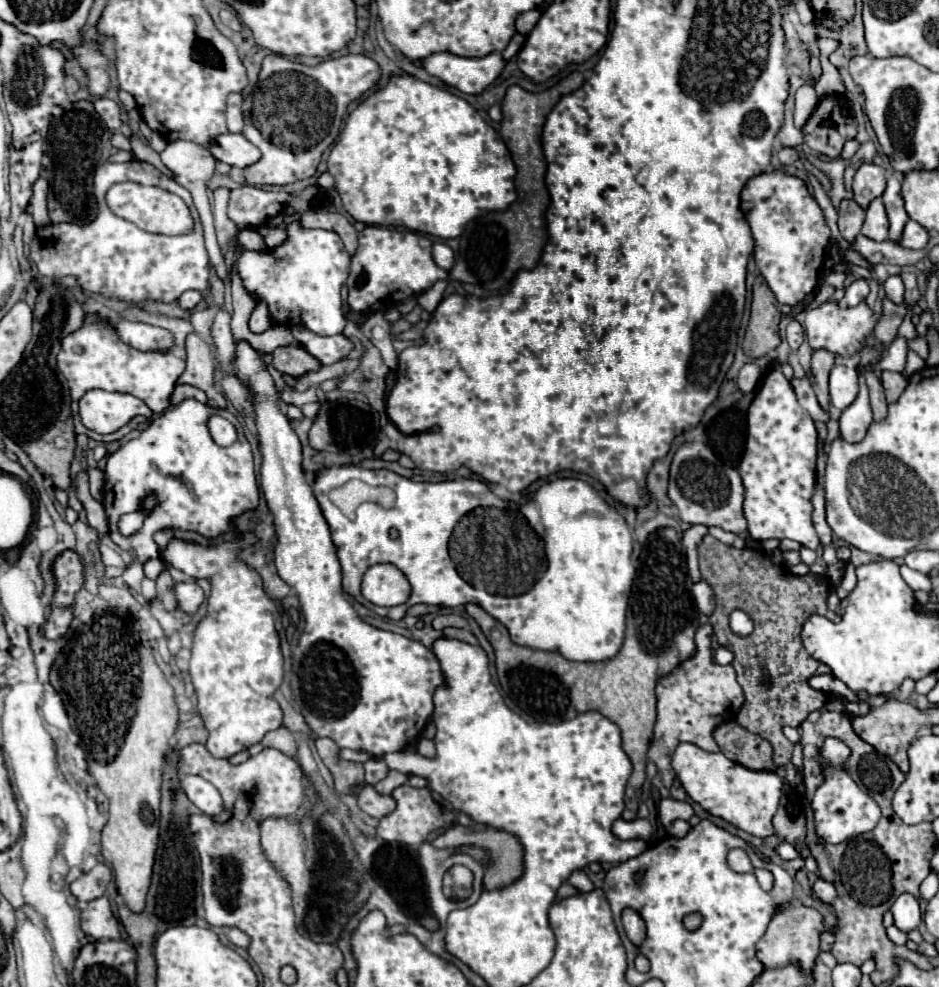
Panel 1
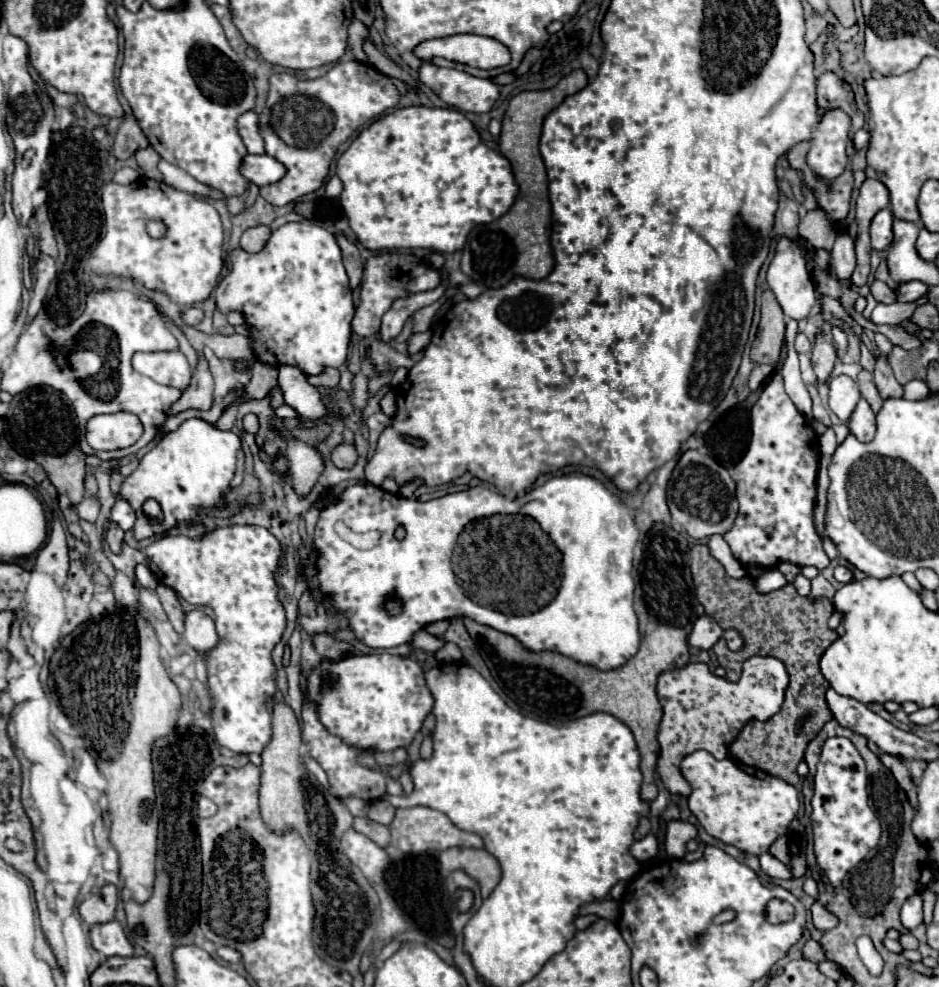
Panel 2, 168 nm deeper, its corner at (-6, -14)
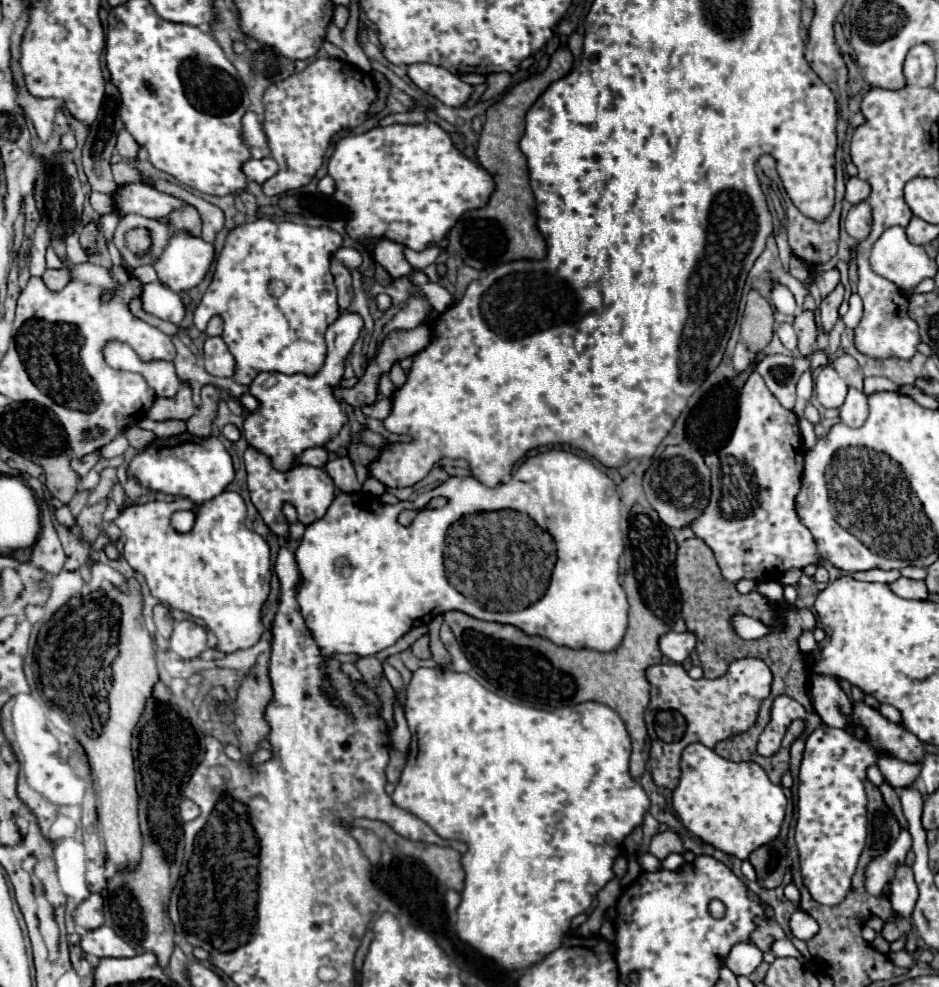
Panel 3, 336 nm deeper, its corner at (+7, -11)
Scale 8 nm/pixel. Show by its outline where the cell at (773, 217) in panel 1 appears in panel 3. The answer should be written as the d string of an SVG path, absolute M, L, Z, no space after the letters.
M774 285L772 295L770 295L770 301L772 301L772 305L774 305L780 313L784 313L784 315L794 315L794 313L796 313L794 295L792 295L784 285Z

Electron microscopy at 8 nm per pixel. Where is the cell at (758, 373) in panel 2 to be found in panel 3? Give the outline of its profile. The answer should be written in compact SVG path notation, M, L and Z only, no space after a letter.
M738 343L738 345L736 345L736 351L734 351L734 357L732 357L734 369L736 369L738 373L744 371L744 369L752 363L752 359L754 359L754 355L748 351L748 347L746 347L744 343Z

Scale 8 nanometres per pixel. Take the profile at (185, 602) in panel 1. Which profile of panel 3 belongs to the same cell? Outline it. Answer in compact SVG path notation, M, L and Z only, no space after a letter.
M180 621L174 625L170 637L170 651L174 651L182 661L190 661L200 657L200 653L206 649L206 641L208 635L204 627L192 621Z

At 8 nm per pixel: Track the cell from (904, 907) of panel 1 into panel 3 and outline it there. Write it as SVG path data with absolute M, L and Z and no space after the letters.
M902 865L896 869L896 875L892 881L892 893L890 893L892 909L902 917L910 919L916 899L918 899L918 887L916 887L912 869L908 865Z

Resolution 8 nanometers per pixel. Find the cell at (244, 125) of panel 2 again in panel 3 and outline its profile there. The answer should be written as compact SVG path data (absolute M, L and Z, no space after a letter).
M248 111L242 119L242 127L244 127L244 139L246 139L246 145L250 147L252 151L252 157L254 159L264 159L264 157L270 157L270 149L268 149L268 139L266 139L266 133L264 133L264 127L262 127L262 121L256 113Z

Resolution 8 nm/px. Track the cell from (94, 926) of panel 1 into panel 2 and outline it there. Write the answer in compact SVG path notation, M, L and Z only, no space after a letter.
M117 920L91 926L91 942L93 948L101 954L109 956L133 956L133 946L127 940L123 926Z

